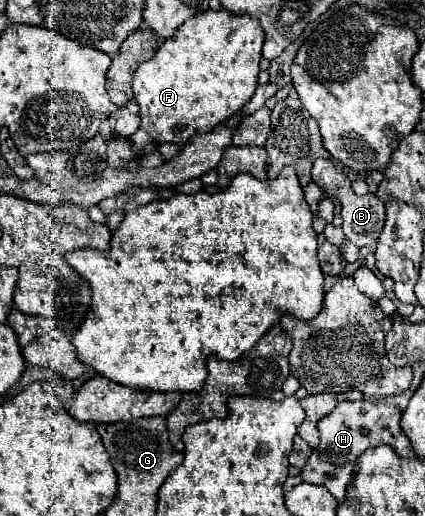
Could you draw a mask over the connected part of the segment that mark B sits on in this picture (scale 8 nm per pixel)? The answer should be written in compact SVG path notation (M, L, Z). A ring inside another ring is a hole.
M317 159L317 162L313 164L313 170L311 170L311 178L313 182L322 188L325 192L326 185L328 192L330 189L337 189L337 198L339 198L339 204L341 204L341 228L345 232L345 236L357 244L359 248L367 248L367 246L373 246L377 240L379 240L379 234L383 230L383 224L385 224L385 206L383 202L375 196L375 194L365 194L365 196L357 196L353 190L351 190L351 184L349 184L349 178L345 177L341 170L341 166L332 164L327 159Z

